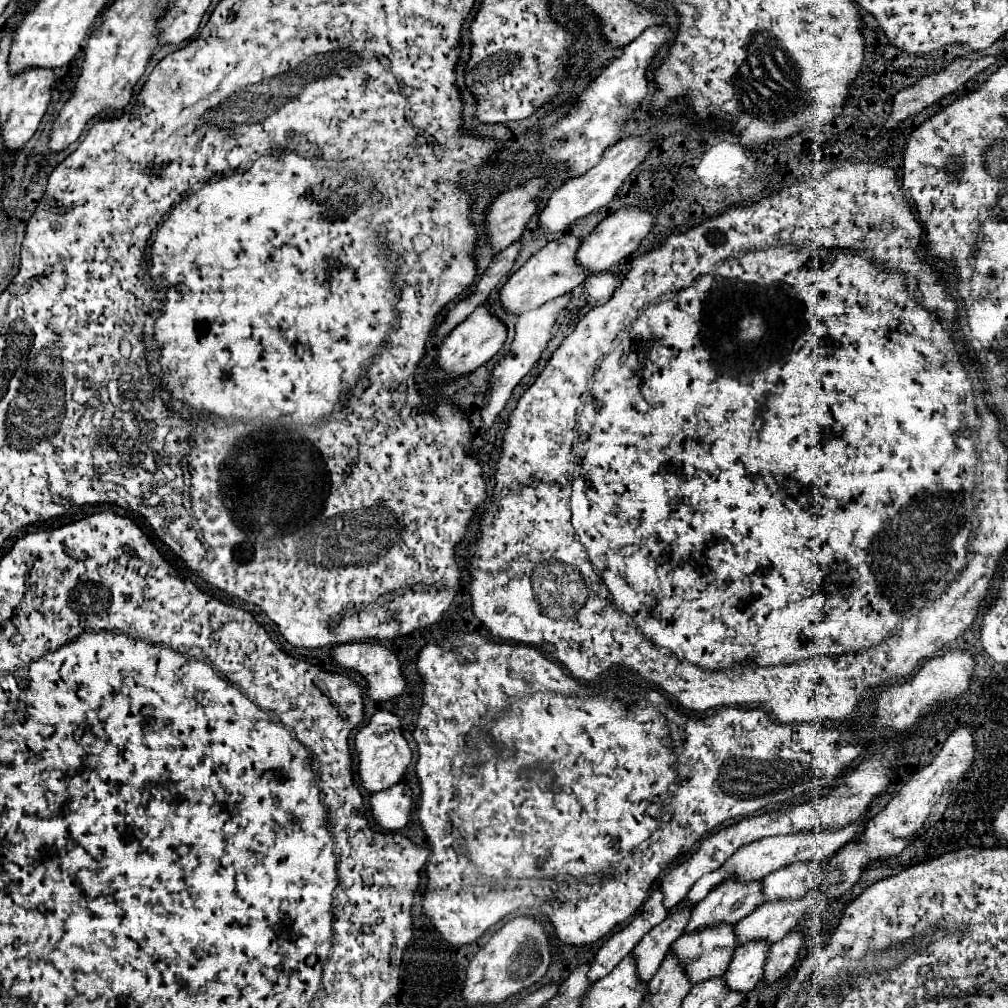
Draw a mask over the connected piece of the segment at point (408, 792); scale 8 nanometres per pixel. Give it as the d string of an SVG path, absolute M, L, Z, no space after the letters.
M400 781L382 793L374 793L370 799L372 815L376 823L386 831L400 831L412 811L412 789Z

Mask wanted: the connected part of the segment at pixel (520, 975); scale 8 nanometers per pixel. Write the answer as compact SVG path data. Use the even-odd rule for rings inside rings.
M520 915L504 923L492 939L476 953L472 963L466 969L466 987L464 999L468 1007L482 1005L482 1003L502 1003L510 995L520 993L522 989L540 981L550 965L552 959L552 945L550 933L544 919L536 919L530 915Z

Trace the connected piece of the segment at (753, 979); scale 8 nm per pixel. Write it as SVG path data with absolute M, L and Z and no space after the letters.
M750 941L750 945L740 945L732 957L728 971L724 973L728 987L734 991L754 989L762 979L766 953L770 953L768 949L770 945L766 945L766 941Z

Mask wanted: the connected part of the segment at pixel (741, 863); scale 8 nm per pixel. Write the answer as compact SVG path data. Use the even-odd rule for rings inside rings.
M868 811L858 821L854 821L854 825L848 825L846 829L836 829L830 833L792 833L792 835L778 835L778 837L766 837L762 841L754 841L754 843L738 849L738 853L734 853L734 857L730 857L730 861L726 861L726 865L722 865L714 873L708 873L698 883L694 883L694 887L690 889L690 893L686 895L684 901L690 905L696 905L698 901L702 901L702 897L706 897L706 893L710 889L714 889L732 871L738 875L740 881L754 881L754 879L764 879L774 869L796 863L796 861L824 861L826 857L834 855L842 845L846 845L846 841L856 837L866 815L868 815Z

